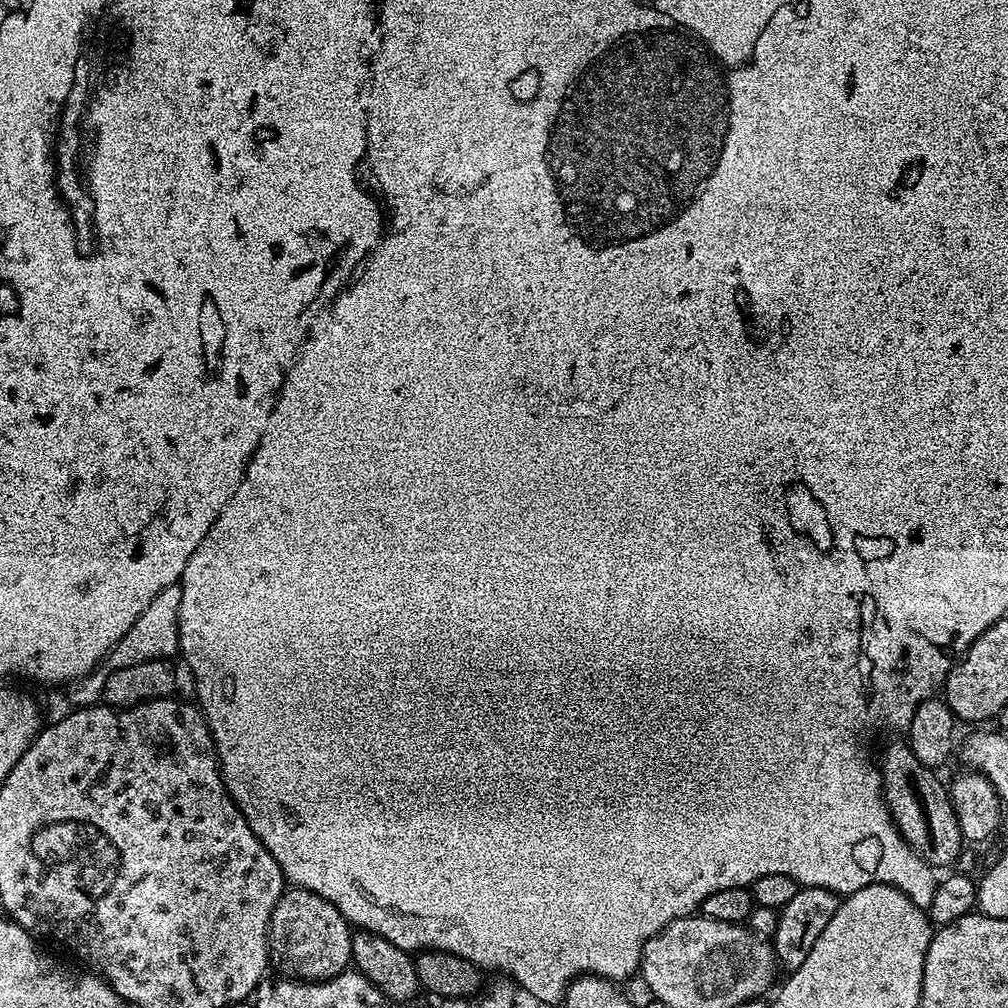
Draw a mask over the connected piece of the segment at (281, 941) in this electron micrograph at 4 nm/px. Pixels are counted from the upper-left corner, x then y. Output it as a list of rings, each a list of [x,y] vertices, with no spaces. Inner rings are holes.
[[[289,887],[278,898],[270,918],[268,955],[285,977],[309,982],[328,980],[352,964],[352,933],[348,920],[326,898]]]

